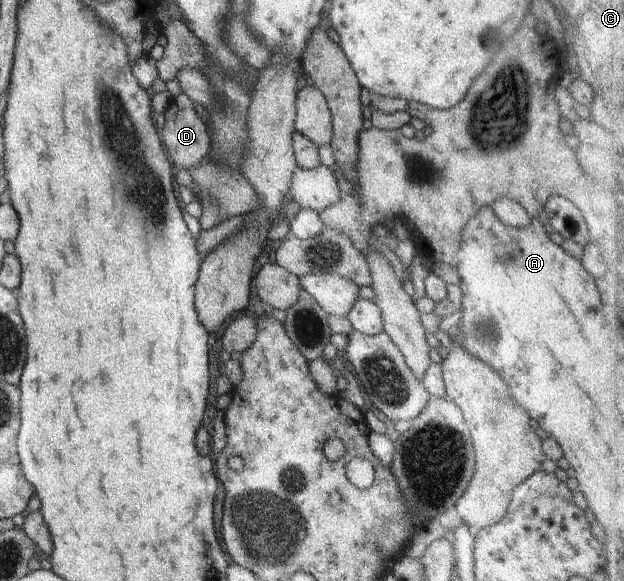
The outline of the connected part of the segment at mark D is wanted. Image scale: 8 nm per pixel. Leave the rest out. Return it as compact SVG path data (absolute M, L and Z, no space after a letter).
M183 93L173 97L163 115L165 116L165 125L158 132L161 141L167 147L167 153L169 153L171 161L175 163L175 167L189 170L209 157L210 133L203 120L201 120L201 116L195 111L192 99L189 99Z

